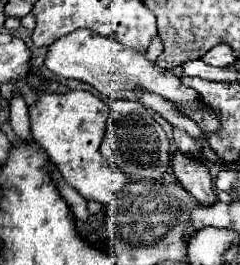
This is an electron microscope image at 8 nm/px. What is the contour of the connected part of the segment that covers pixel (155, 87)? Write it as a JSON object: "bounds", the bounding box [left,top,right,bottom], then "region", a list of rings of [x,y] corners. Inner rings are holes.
{"bounds":[45,28,221,134],"region":[[[79,28],[63,38],[59,38],[55,44],[49,46],[49,52],[45,56],[45,66],[57,74],[59,78],[75,78],[81,80],[93,88],[97,88],[101,94],[114,100],[114,91],[131,93],[133,90],[143,90],[151,94],[163,96],[173,108],[177,108],[183,116],[193,120],[203,134],[213,134],[221,130],[219,112],[209,108],[199,100],[197,90],[191,90],[185,86],[179,76],[175,76],[171,70],[159,68],[155,62],[147,60],[145,52],[131,50],[129,46],[123,46],[115,38],[101,36],[89,28]]]}

